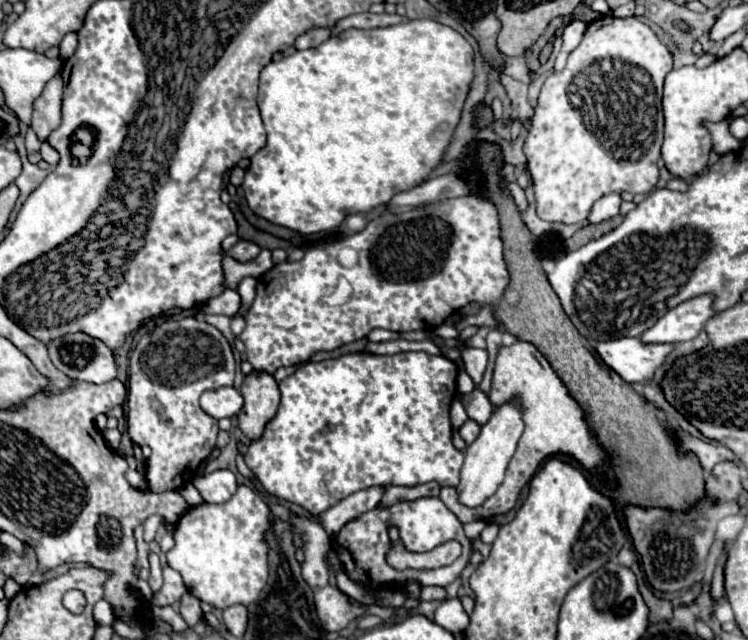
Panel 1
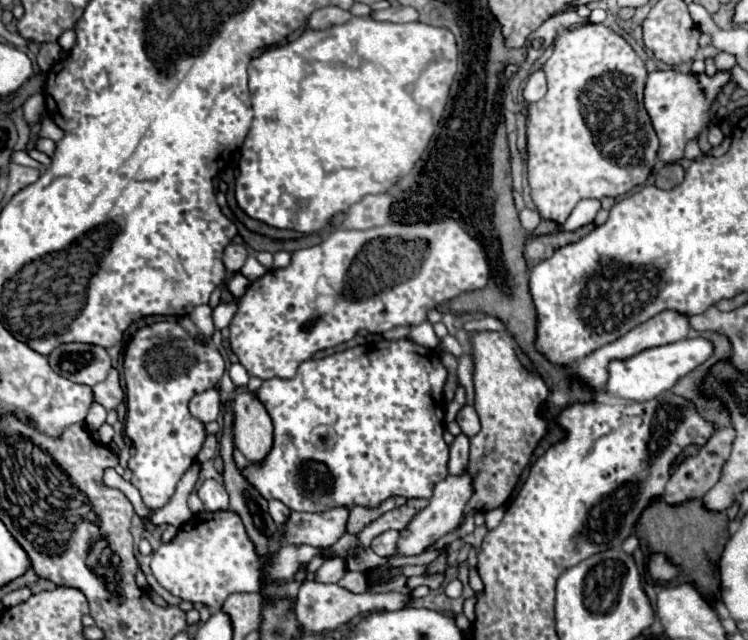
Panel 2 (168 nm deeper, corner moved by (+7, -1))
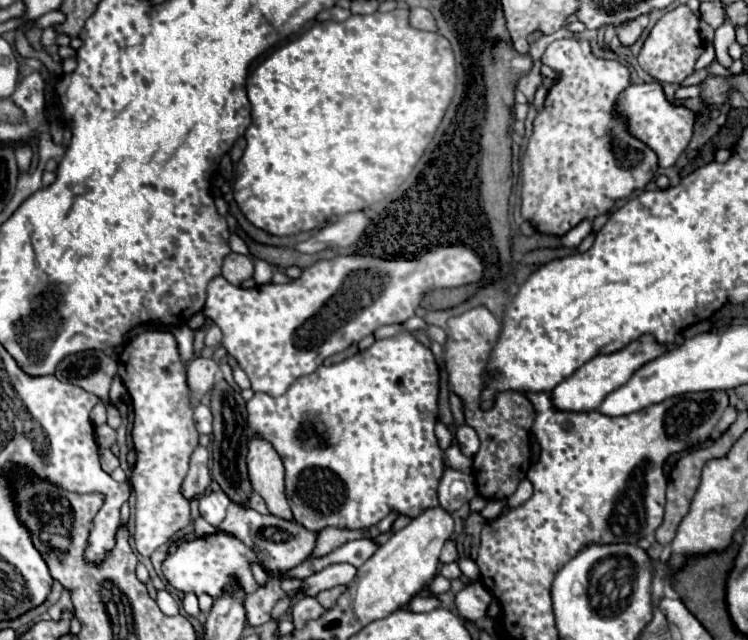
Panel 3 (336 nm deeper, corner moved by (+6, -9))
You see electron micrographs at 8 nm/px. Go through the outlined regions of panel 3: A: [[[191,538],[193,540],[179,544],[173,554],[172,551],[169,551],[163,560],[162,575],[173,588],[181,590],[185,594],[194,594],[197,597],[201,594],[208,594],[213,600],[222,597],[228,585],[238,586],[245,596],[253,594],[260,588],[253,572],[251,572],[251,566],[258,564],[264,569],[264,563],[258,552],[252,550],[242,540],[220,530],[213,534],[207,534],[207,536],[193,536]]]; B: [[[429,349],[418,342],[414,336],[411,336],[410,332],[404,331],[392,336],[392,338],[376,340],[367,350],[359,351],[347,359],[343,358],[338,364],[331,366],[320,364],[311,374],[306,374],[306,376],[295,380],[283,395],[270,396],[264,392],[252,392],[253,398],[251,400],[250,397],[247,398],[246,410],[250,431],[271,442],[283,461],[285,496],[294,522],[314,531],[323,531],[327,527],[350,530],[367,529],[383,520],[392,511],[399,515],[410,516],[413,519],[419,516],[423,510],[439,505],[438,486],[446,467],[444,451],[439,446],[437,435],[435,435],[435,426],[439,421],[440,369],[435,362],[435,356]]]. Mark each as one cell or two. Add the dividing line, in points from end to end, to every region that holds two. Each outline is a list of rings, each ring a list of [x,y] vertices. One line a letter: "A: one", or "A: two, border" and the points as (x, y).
A: one
B: one

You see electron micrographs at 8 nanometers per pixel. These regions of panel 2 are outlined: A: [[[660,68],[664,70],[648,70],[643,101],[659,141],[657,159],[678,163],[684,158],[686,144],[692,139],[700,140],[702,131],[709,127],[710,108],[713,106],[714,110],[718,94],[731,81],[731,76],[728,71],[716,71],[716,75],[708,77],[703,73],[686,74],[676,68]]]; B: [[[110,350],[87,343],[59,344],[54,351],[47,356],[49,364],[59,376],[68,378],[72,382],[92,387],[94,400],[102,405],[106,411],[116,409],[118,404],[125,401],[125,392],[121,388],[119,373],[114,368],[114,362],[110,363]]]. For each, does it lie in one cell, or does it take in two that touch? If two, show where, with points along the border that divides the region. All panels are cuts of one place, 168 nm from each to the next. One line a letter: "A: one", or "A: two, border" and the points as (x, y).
A: one
B: two, border (113, 367), (108, 371), (104, 379), (92, 387)

